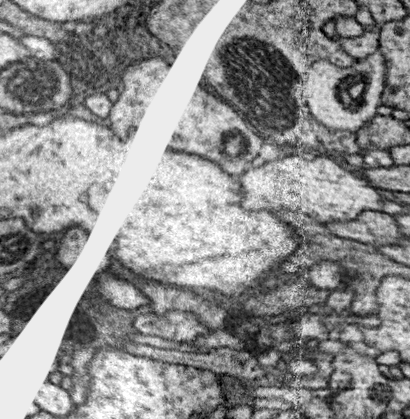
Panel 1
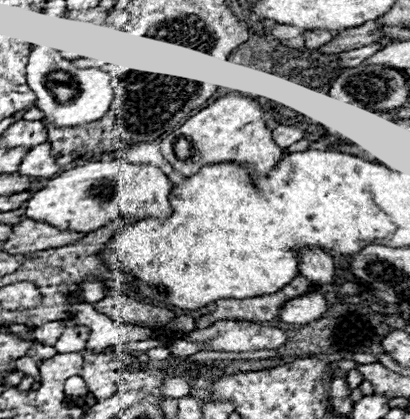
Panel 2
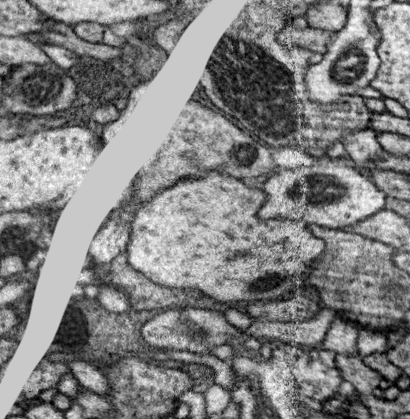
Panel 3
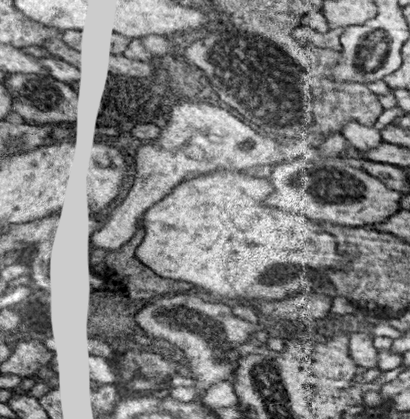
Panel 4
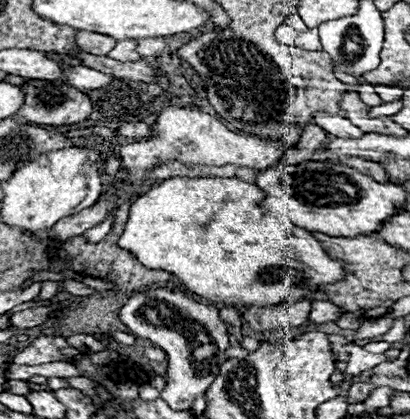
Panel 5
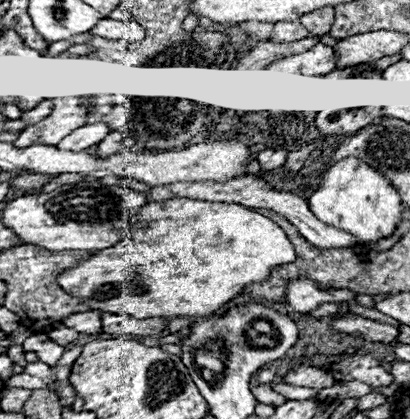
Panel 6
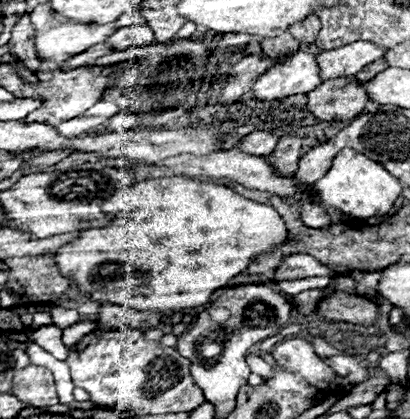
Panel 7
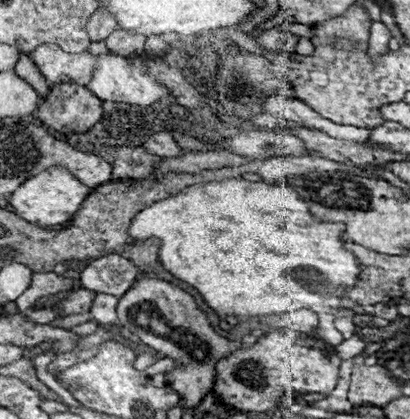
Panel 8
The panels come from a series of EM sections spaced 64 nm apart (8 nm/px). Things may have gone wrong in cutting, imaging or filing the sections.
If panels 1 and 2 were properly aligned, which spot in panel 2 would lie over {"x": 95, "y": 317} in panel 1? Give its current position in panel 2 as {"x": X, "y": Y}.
{"x": 324, "y": 329}

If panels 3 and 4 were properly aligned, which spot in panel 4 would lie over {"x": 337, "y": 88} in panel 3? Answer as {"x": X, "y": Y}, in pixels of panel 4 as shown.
{"x": 354, "y": 85}

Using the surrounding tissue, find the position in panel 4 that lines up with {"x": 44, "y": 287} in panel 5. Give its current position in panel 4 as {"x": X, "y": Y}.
{"x": 20, "y": 283}

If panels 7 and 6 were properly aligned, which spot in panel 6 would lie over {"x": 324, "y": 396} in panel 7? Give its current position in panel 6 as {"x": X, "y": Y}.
{"x": 334, "y": 407}

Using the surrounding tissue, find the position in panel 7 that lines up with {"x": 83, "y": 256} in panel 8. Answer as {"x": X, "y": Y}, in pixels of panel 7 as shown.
{"x": 324, "y": 255}

